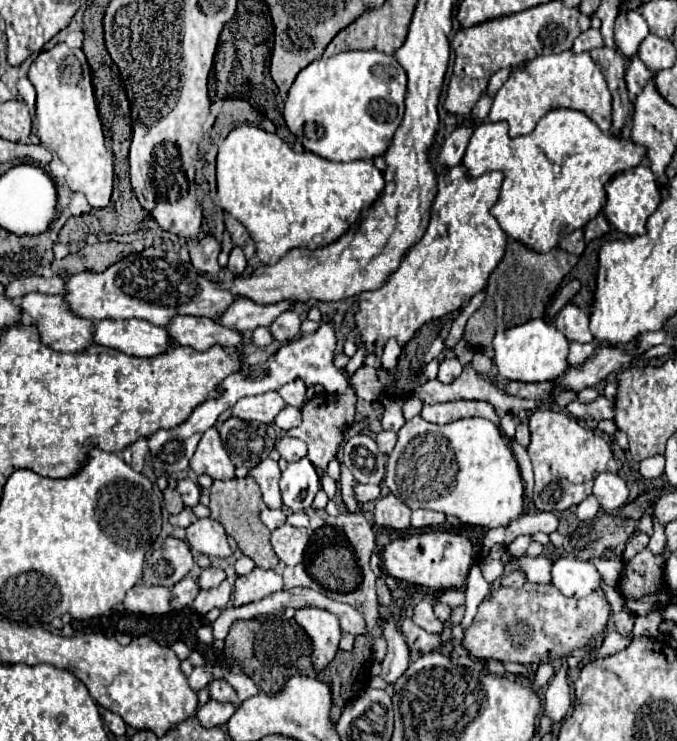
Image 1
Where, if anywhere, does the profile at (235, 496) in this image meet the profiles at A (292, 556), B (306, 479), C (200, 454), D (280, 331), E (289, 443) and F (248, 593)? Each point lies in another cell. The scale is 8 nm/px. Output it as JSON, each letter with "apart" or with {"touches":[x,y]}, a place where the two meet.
{"A":{"touches":[272,547]},"B":"apart","C":{"touches":[223,479]},"D":"apart","E":"apart","F":{"touches":[265,568]}}

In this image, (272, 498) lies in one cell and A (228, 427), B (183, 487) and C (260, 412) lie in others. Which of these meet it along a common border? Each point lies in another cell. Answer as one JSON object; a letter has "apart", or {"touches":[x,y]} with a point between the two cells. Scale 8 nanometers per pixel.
{"A":{"touches":[258,463]},"B":"apart","C":"apart"}

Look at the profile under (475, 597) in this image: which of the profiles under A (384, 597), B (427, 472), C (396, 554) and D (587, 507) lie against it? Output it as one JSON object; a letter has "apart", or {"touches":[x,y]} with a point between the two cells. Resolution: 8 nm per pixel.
{"A":"apart","B":"apart","C":{"touches":[467,575]},"D":"apart"}

